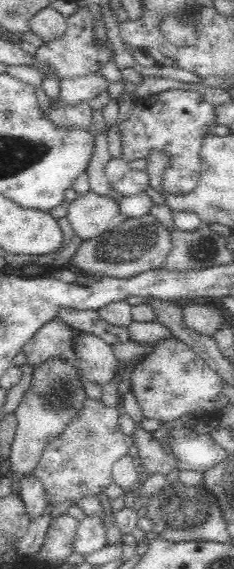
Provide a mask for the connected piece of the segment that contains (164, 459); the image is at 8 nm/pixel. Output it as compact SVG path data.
M137 425L132 434L132 440L134 441L134 446L139 449L138 456L148 476L157 473L167 475L174 470L180 470L177 466L176 458L166 453L150 432L146 432L139 425Z

